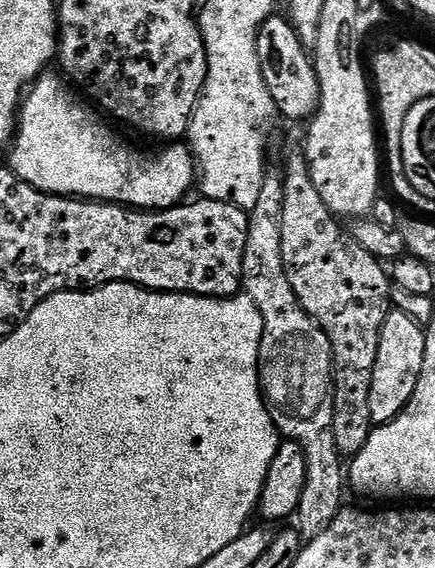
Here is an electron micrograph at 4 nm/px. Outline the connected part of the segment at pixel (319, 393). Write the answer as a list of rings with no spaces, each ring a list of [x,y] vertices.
[[[267,173],[264,184],[260,188],[260,197],[256,199],[256,204],[248,212],[250,223],[248,224],[248,244],[244,244],[242,290],[252,300],[252,304],[256,304],[256,308],[260,308],[260,316],[264,320],[264,332],[262,333],[260,352],[258,353],[258,380],[262,388],[262,401],[266,403],[268,416],[272,416],[274,427],[278,430],[279,435],[285,441],[300,444],[300,448],[304,452],[304,460],[308,464],[308,474],[304,480],[304,492],[300,492],[300,504],[298,505],[298,513],[296,515],[296,529],[302,535],[303,539],[309,540],[315,538],[343,510],[342,489],[344,491],[347,489],[348,478],[344,473],[344,459],[336,448],[336,436],[332,436],[332,416],[334,415],[334,357],[330,355],[332,344],[328,340],[326,333],[320,328],[320,324],[316,324],[316,320],[312,320],[312,316],[308,316],[308,312],[304,312],[300,300],[296,300],[296,292],[292,292],[292,284],[288,284],[288,276],[284,272],[284,247],[280,240],[280,236],[282,235],[282,217],[284,216],[284,184],[282,180],[283,175],[281,173]]]

